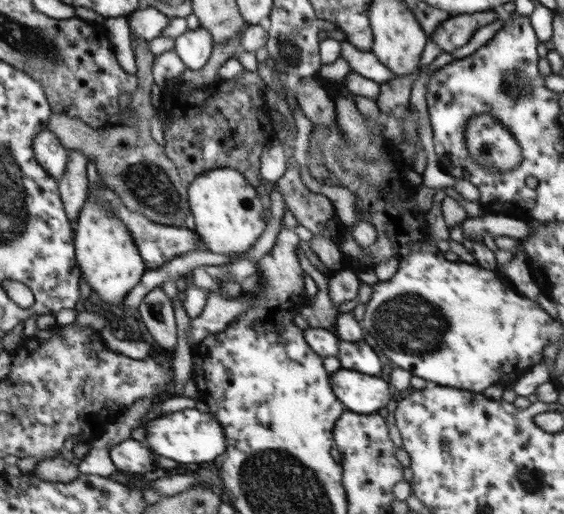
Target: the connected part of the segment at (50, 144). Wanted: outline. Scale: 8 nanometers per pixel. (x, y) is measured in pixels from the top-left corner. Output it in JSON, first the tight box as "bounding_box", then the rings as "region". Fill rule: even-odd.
{"bounding_box":[33,128,70,180],"region":[[[48,128],[37,134],[33,142],[33,151],[37,160],[56,180],[60,180],[69,159],[70,151],[60,142],[60,139]]]}

